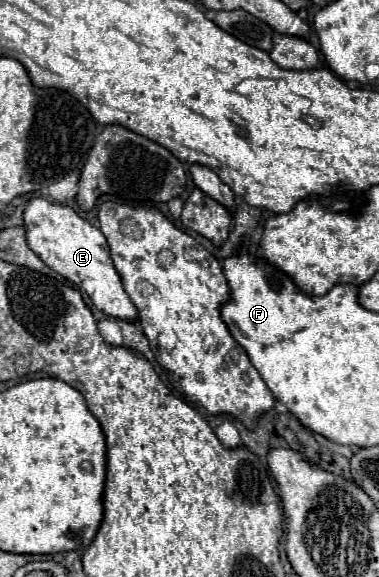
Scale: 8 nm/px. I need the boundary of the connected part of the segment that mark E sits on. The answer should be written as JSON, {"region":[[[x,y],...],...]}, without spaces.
{"region":[[[31,199],[25,209],[25,229],[29,247],[59,275],[85,291],[93,305],[109,317],[135,323],[139,313],[123,289],[123,281],[109,255],[109,245],[101,229],[81,219],[69,205],[51,203],[47,199]]]}

